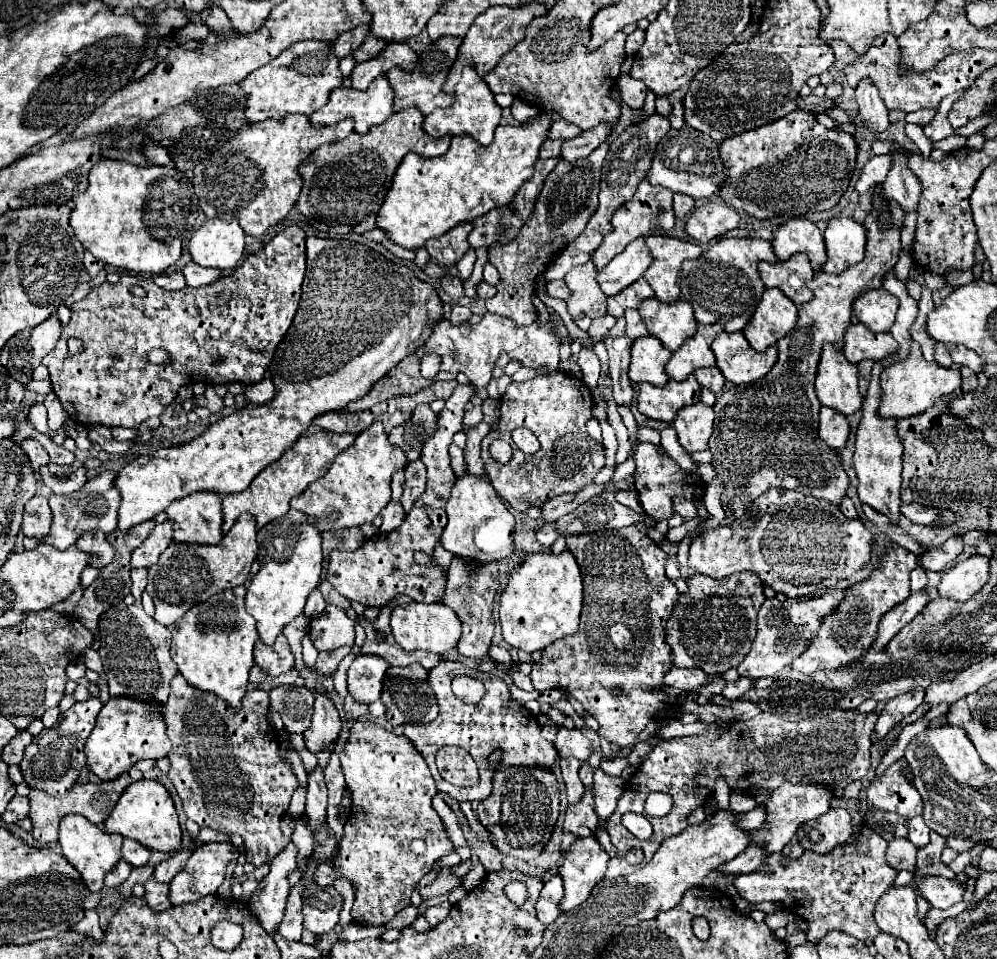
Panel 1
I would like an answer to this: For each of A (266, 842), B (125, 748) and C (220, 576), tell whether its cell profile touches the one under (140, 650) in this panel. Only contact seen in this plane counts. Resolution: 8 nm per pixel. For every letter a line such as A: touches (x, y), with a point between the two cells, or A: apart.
A: touches (169, 687)
B: touches (137, 699)
C: touches (159, 622)

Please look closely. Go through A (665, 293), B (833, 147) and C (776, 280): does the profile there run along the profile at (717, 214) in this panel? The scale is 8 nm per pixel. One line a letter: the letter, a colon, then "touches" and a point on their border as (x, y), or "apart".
A: touches (696, 242)
B: touches (730, 206)
C: apart

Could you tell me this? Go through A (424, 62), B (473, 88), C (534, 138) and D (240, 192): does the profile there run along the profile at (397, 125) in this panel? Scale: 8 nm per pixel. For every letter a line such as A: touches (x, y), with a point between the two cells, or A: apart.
A: touches (412, 107)
B: touches (431, 135)
C: touches (401, 161)
D: touches (308, 156)

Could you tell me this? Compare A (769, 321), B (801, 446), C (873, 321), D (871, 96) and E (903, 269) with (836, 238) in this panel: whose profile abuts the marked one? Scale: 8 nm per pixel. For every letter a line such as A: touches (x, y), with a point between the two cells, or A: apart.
A: apart
B: touches (856, 262)
C: apart
D: apart
E: apart

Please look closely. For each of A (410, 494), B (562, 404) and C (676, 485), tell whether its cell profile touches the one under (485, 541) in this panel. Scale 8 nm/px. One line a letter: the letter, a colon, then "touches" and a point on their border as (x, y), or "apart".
A: apart
B: touches (497, 492)
C: apart

